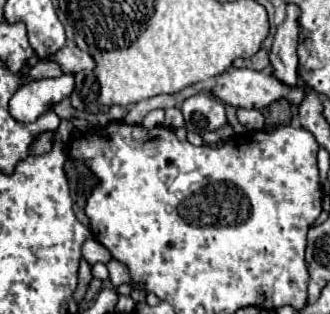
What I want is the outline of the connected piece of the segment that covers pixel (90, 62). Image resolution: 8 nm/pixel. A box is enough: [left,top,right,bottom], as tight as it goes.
[43,45,95,74]

